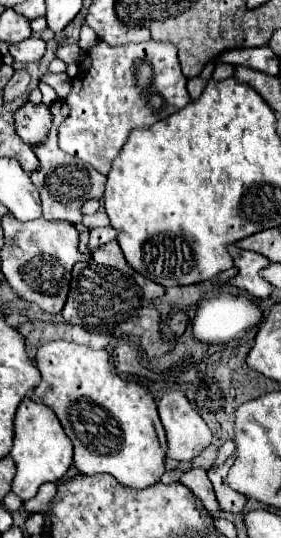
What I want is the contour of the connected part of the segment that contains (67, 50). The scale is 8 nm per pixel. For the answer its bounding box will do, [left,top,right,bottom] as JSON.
[57,44,83,64]

